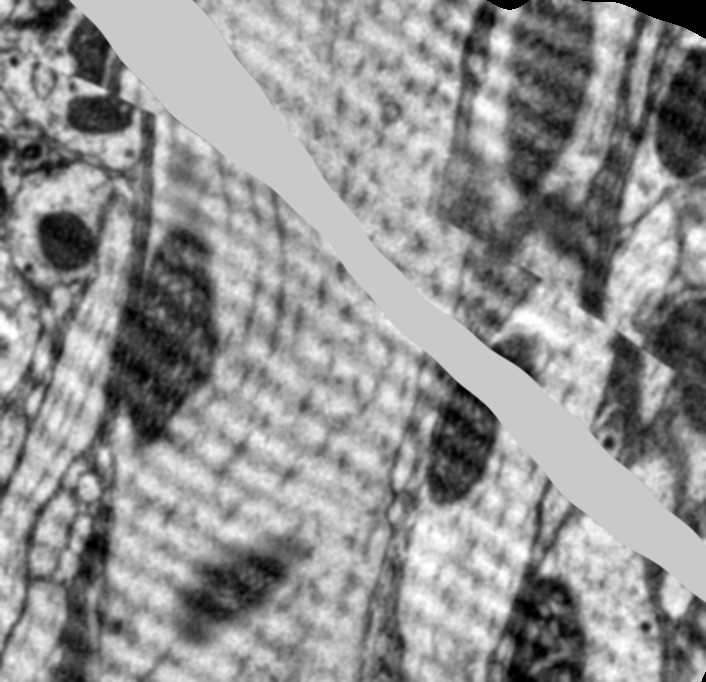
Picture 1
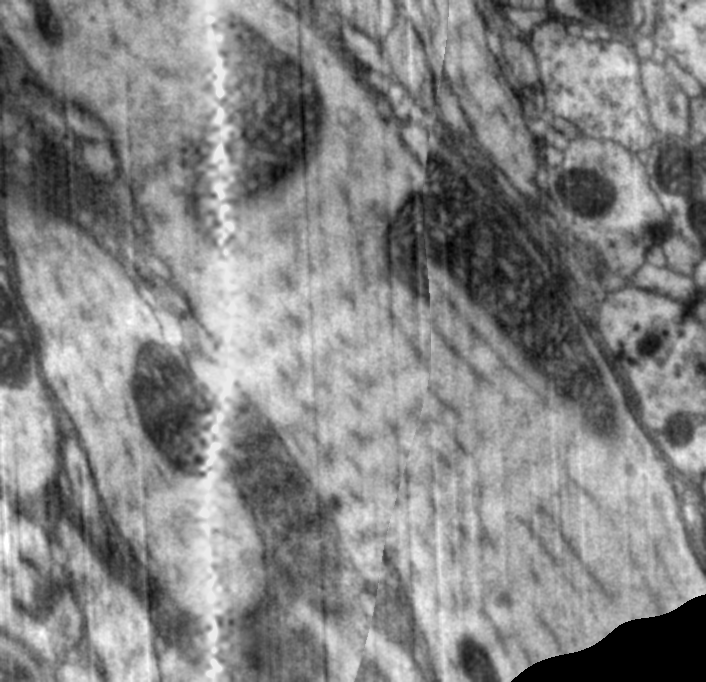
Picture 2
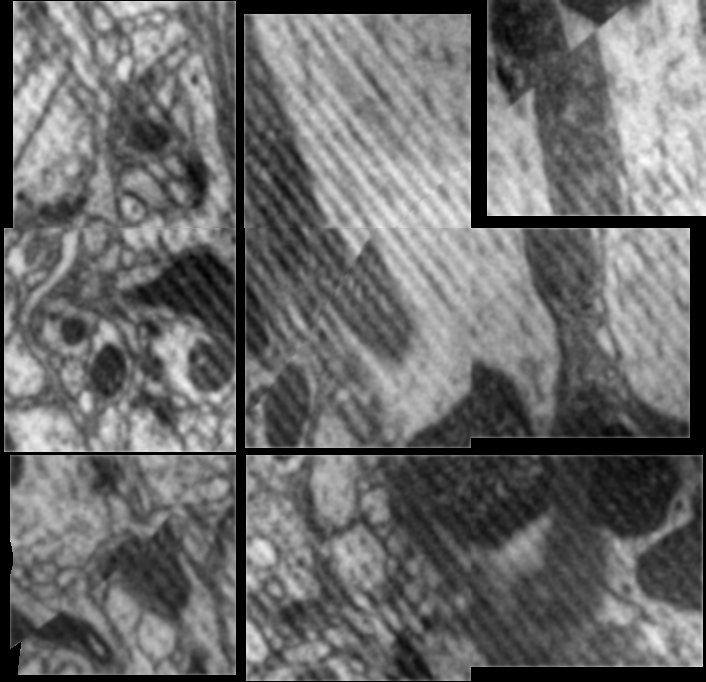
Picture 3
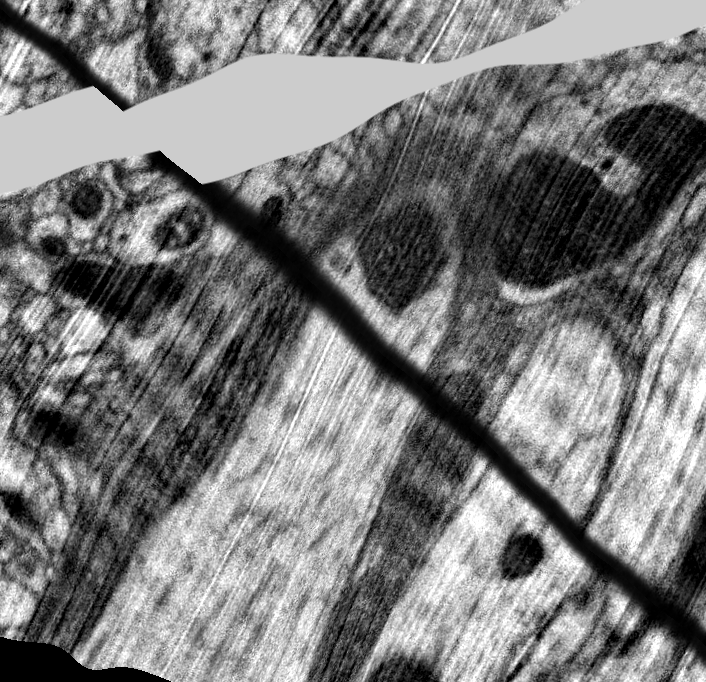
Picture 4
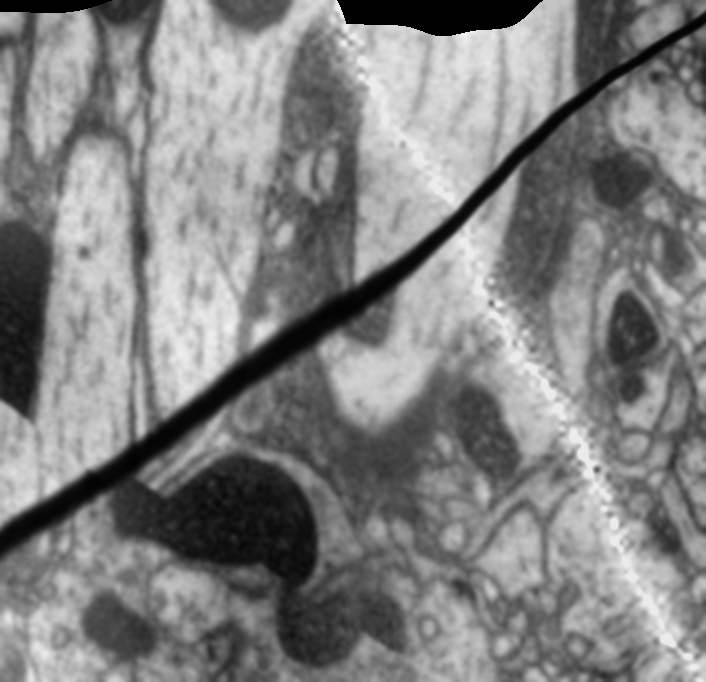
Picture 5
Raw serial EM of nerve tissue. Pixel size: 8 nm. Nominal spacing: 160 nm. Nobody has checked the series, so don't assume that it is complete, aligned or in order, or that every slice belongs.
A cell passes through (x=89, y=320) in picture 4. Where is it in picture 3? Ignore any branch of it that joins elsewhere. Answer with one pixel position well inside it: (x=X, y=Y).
(x=142, y=235)

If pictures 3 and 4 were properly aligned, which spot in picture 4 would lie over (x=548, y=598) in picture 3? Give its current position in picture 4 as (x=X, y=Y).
(x=525, y=70)

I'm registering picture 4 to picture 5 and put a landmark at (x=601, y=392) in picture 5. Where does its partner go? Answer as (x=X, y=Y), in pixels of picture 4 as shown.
(x=212, y=229)

